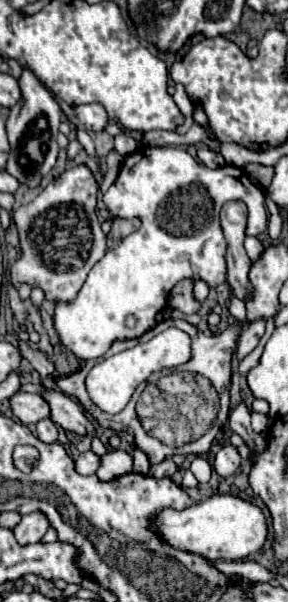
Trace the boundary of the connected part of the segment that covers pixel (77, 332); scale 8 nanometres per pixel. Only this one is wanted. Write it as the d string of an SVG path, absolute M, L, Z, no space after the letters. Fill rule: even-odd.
M140 147L126 155L116 183L104 193L104 203L114 217L136 217L142 225L120 245L106 251L102 261L98 261L88 273L86 283L72 303L56 303L54 327L62 345L66 345L78 359L98 359L110 349L114 339L134 339L152 329L156 325L156 315L166 307L170 289L180 279L202 279L210 289L222 285L226 281L226 239L220 227L220 209L226 201L234 199L244 201L248 207L246 235L260 235L268 227L264 191L250 181L244 169L234 165L208 169L180 147Z

